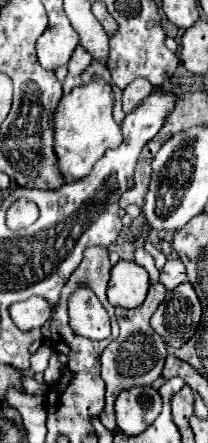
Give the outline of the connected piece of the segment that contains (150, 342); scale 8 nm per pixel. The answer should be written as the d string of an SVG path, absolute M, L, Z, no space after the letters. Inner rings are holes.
M150 285L150 293L146 297L146 301L136 307L136 309L122 309L116 307L116 319L120 325L120 335L118 339L114 339L102 353L100 361L102 361L102 379L106 381L106 407L102 411L102 425L104 427L116 427L114 421L114 401L116 395L124 389L130 387L138 387L138 385L152 385L164 367L164 359L166 359L166 345L160 339L160 335L156 335L150 327L150 317L156 311L156 307L160 305L160 301L164 299L166 289L162 285Z

